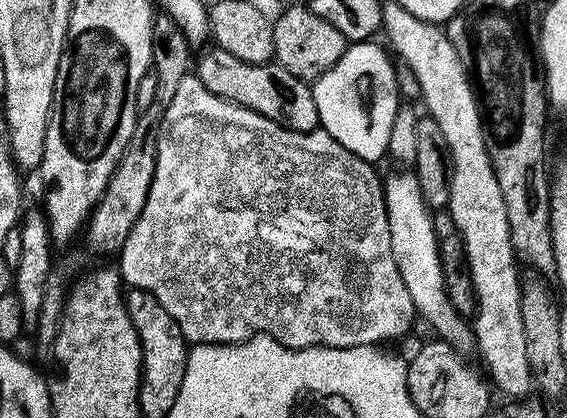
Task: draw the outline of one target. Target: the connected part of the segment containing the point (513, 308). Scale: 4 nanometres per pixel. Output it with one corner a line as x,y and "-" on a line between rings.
418,17
408,20
407,37
397,37
393,41
392,52
402,57
409,64
417,85
421,88
421,97
433,116
432,124
443,131
443,139
449,144
449,154
453,160
451,175
451,199
448,203
449,213
457,228
457,237
465,248
465,261
469,264
469,277
473,280
473,289
477,292
477,318
472,318
473,336
476,338
476,350
481,351
481,357
489,368
492,384
502,389
509,397
521,399
530,391
535,375
527,363
527,335
523,335
523,311
521,310
522,278
517,278
519,262
513,251
507,227
507,207
503,203
503,191
499,191
499,179
495,179
495,171
491,167
489,152
485,146
487,140
485,127
481,116
481,106
478,94
475,92
471,73
465,70
453,41
444,33
440,24
424,21

